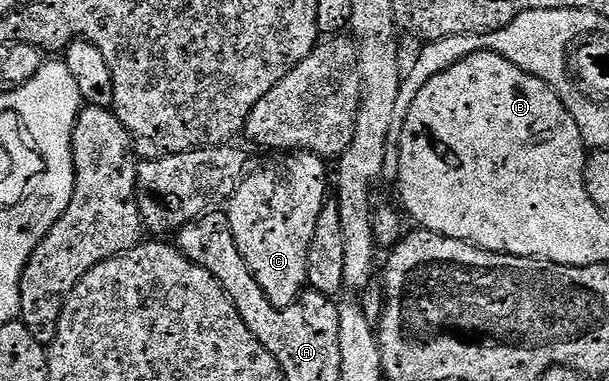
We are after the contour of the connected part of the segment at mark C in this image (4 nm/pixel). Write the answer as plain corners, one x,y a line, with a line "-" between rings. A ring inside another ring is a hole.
293,151
285,154
268,171
245,174
240,185
226,204
226,214
232,226
232,236
248,260
248,267
258,285
275,307
289,307
295,303
308,287
308,254
310,241
314,237
314,225
318,225
318,213
322,213
325,199
330,195
330,175
323,158
313,151

